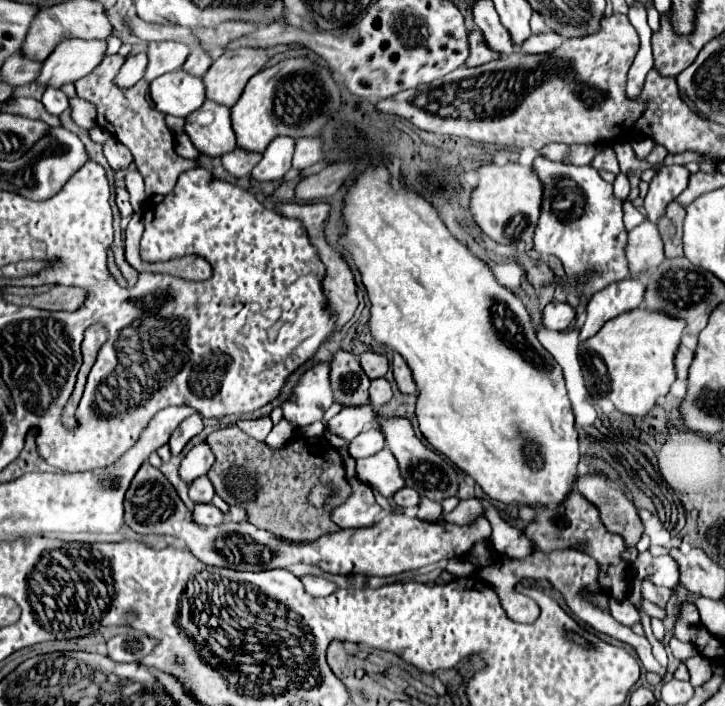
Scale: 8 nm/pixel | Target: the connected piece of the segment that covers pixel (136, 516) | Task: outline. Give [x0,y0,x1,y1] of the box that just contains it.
[125,462,269,570]

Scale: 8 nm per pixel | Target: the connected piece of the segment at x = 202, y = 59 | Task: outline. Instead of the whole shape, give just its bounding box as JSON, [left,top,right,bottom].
[183,48,213,76]

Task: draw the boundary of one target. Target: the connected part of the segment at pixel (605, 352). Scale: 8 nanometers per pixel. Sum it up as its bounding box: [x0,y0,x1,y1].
[579,308,685,416]

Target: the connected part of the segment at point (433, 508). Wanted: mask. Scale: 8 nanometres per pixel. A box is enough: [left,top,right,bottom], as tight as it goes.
[417,500,441,522]

